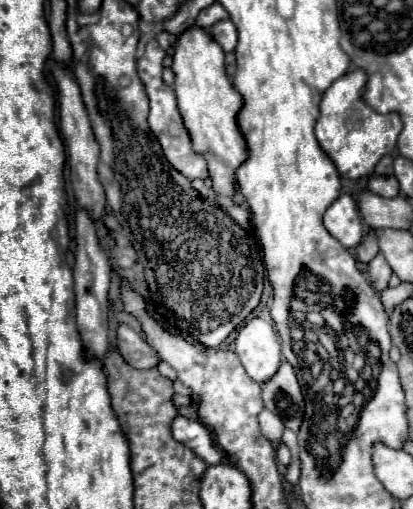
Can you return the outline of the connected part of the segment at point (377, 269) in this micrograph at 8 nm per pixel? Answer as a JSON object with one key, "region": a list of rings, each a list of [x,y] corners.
{"region":[[[378,254],[370,264],[368,264],[368,276],[370,276],[370,282],[374,286],[374,290],[382,292],[388,288],[388,280],[392,276],[392,268],[388,266],[388,262],[384,260],[382,254]]]}

